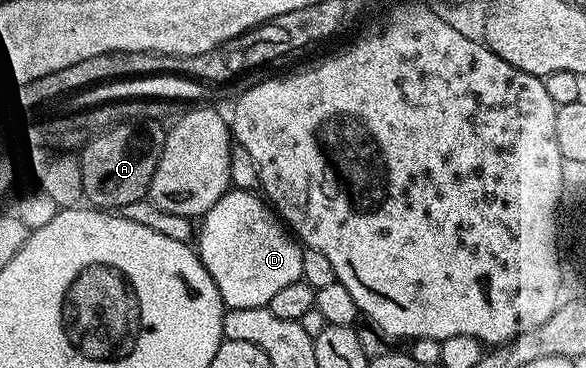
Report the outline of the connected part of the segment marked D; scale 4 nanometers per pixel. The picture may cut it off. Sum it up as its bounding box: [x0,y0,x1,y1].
[198,188,302,309]

